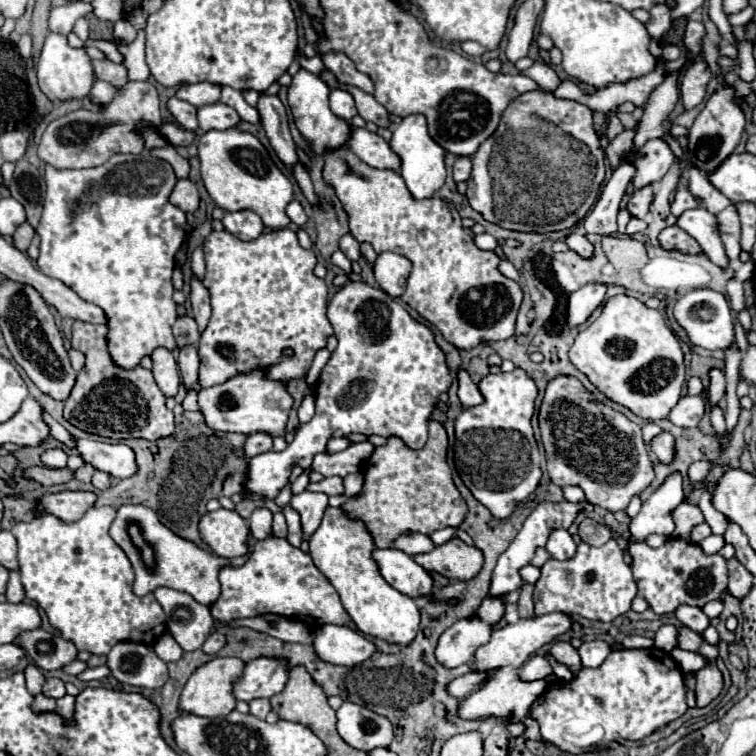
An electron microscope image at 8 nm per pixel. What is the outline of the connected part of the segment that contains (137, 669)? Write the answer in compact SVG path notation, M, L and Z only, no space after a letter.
M117 643L107 655L107 667L111 675L125 685L159 689L169 679L167 663L161 661L147 645L141 643Z

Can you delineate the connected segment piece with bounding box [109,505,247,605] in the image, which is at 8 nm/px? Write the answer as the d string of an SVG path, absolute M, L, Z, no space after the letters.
M123 505L117 509L117 517L109 529L111 539L125 551L133 569L135 569L135 595L147 595L157 587L173 587L177 591L189 593L195 601L203 605L211 605L219 597L219 569L225 565L243 565L247 555L241 559L221 559L209 551L199 549L191 541L181 541L175 533L169 533L165 525L161 525L157 513L145 505Z

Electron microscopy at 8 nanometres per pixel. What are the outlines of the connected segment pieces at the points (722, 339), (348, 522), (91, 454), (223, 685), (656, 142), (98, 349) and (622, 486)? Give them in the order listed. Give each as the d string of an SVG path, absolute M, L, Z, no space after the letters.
M695 289L679 297L673 307L673 317L685 329L693 345L699 345L705 349L727 349L735 341L735 335L731 329L729 301L725 299L723 293L717 293L713 289Z
M327 507L319 529L309 539L309 551L317 569L337 589L341 603L357 629L365 635L383 639L393 645L409 645L419 631L419 607L401 591L393 589L373 565L373 537L361 521L349 519L339 507Z
M75 439L85 463L109 473L117 479L127 479L137 473L135 451L123 443L107 443L89 439Z
M215 657L209 663L205 663L203 667L199 667L187 681L187 685L181 691L181 699L179 699L179 709L185 713L193 713L199 717L221 717L221 715L229 715L235 709L233 701L233 693L229 693L229 685L233 685L233 681L237 681L237 677L241 677L241 669L245 665L241 665L241 661L233 661L231 659L221 659Z
M649 139L641 149L629 149L621 155L621 161L627 161L635 167L635 175L631 179L635 189L651 185L653 181L661 181L669 171L675 155L661 139Z
M73 321L71 347L85 355L85 367L77 375L77 383L65 401L65 419L87 433L117 441L129 437L159 441L173 435L173 411L165 407L165 395L157 387L153 373L141 365L135 369L123 369L115 365L107 351L107 333L107 325Z
M557 375L549 379L539 409L539 429L541 429L541 439L547 455L547 471L551 481L559 487L565 485L581 487L585 499L591 505L599 505L613 513L627 509L631 497L645 491L655 477L653 467L647 467L647 447L641 437L641 427L629 421L623 413L597 401L597 397L591 391L587 391L577 377Z

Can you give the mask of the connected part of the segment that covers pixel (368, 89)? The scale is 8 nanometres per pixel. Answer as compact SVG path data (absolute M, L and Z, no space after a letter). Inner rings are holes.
M329 51L321 59L323 59L325 67L337 75L339 81L355 85L355 87L363 89L365 93L373 93L373 81L369 77L365 77L363 73L359 73L355 69L353 61L345 53L341 53L341 51Z

